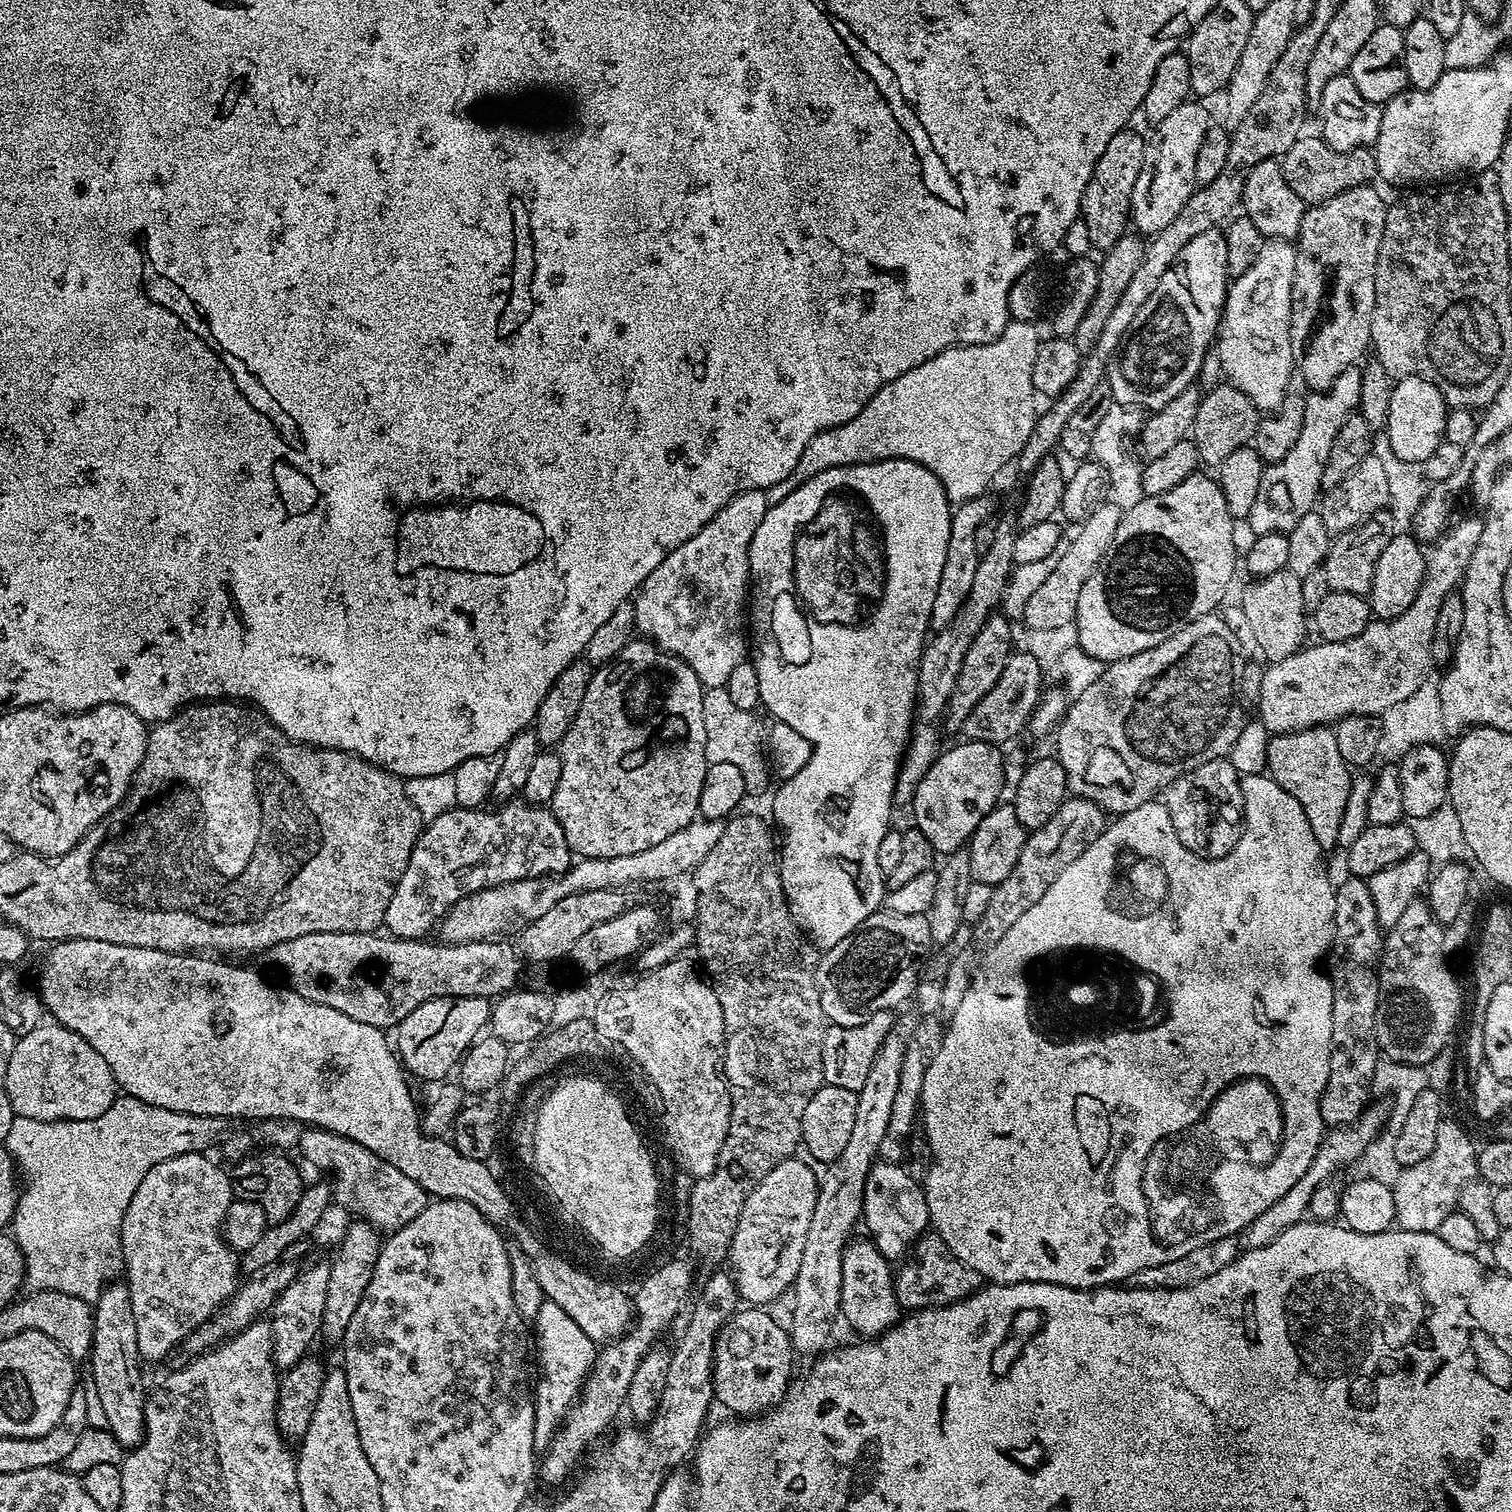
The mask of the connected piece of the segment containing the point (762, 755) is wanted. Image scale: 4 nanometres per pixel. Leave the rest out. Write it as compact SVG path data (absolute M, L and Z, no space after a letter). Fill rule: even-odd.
M710 688L702 698L702 722L706 725L706 758L709 764L726 762L742 770L742 782L749 797L760 796L768 788L770 764L766 759L766 732L760 729L759 715L740 709L723 688Z

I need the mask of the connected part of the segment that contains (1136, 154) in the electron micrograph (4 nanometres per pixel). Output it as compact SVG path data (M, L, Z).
M1125 130L1114 134L1102 150L1102 158L1094 166L1094 174L1090 174L1090 182L1086 182L1086 190L1082 194L1079 219L1086 222L1086 230L1090 234L1093 249L1107 250L1118 242L1118 238L1126 235L1130 228L1132 214L1132 195L1134 182L1138 182L1138 174L1142 170L1146 140L1133 130Z

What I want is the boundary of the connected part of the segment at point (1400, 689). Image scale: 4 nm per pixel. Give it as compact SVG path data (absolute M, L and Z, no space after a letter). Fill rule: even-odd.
M1479 515L1458 520L1431 545L1424 581L1406 614L1390 621L1373 619L1358 638L1329 644L1316 642L1313 648L1305 646L1290 654L1290 658L1282 658L1282 662L1264 668L1258 709L1269 733L1332 726L1337 720L1354 714L1380 716L1422 686L1433 667L1430 642L1434 638L1438 610L1451 592L1461 587L1484 525Z

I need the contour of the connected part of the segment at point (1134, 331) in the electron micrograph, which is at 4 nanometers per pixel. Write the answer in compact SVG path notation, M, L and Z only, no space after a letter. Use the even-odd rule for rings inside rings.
M1214 227L1202 230L1202 234L1190 238L1182 254L1178 254L1166 274L1162 274L1162 282L1158 282L1154 294L1150 294L1150 298L1142 302L1142 310L1138 310L1134 322L1130 322L1120 349L1107 361L1106 382L1110 386L1115 403L1135 406L1140 410L1155 410L1166 406L1166 402L1178 398L1182 390L1196 384L1202 358L1206 358L1220 330L1220 315L1224 313L1229 283L1230 277L1226 270L1226 238L1223 231Z

